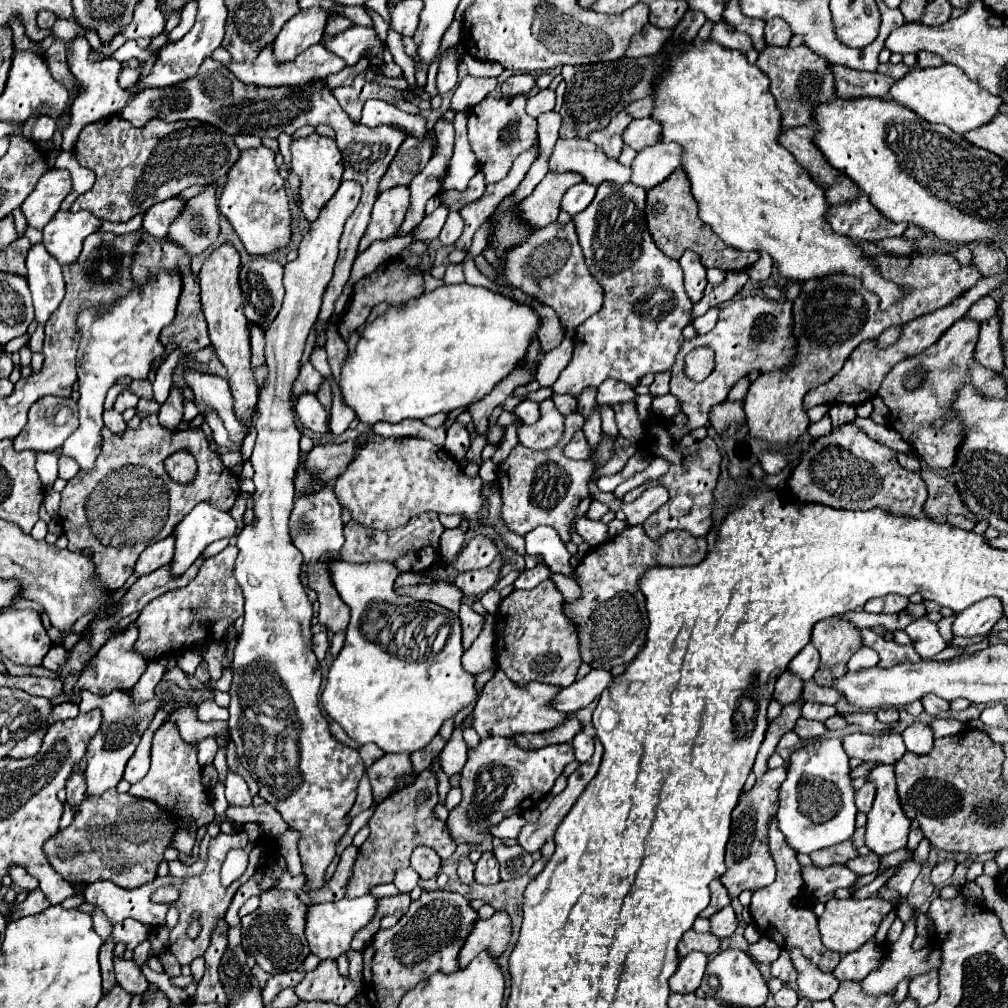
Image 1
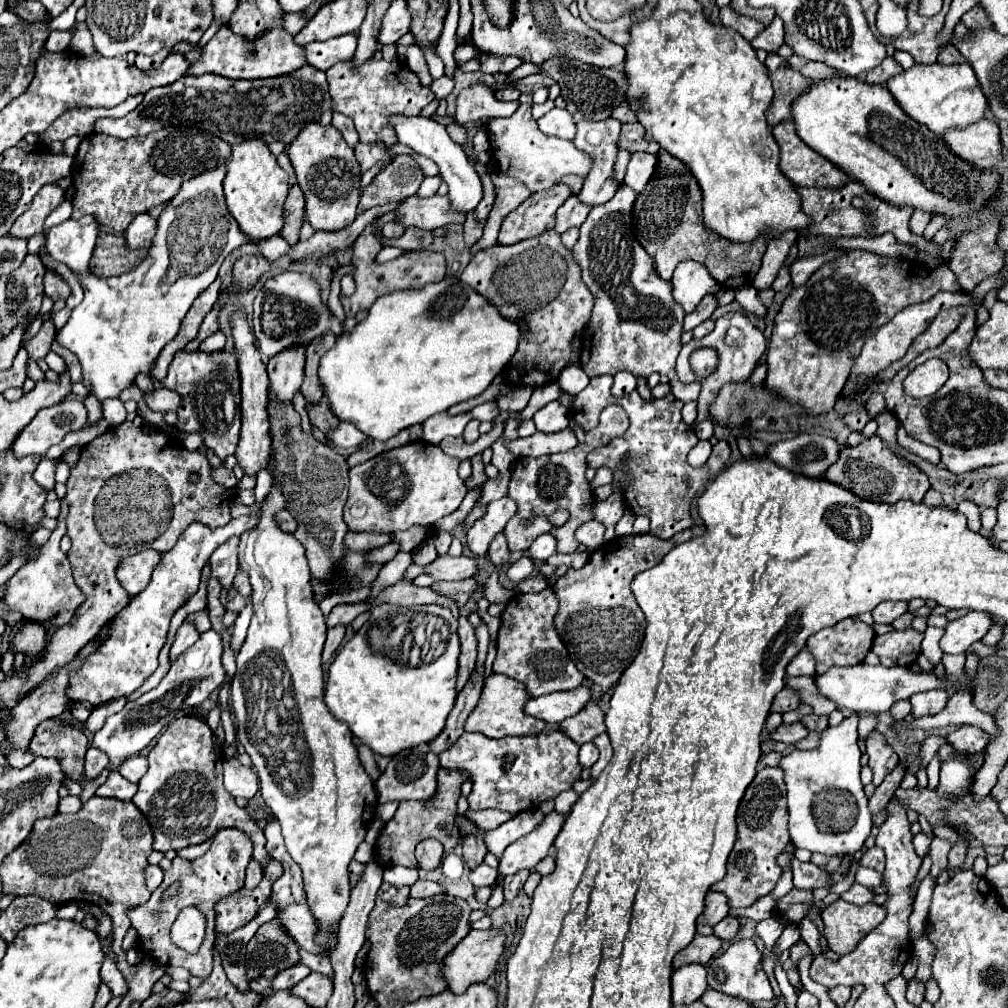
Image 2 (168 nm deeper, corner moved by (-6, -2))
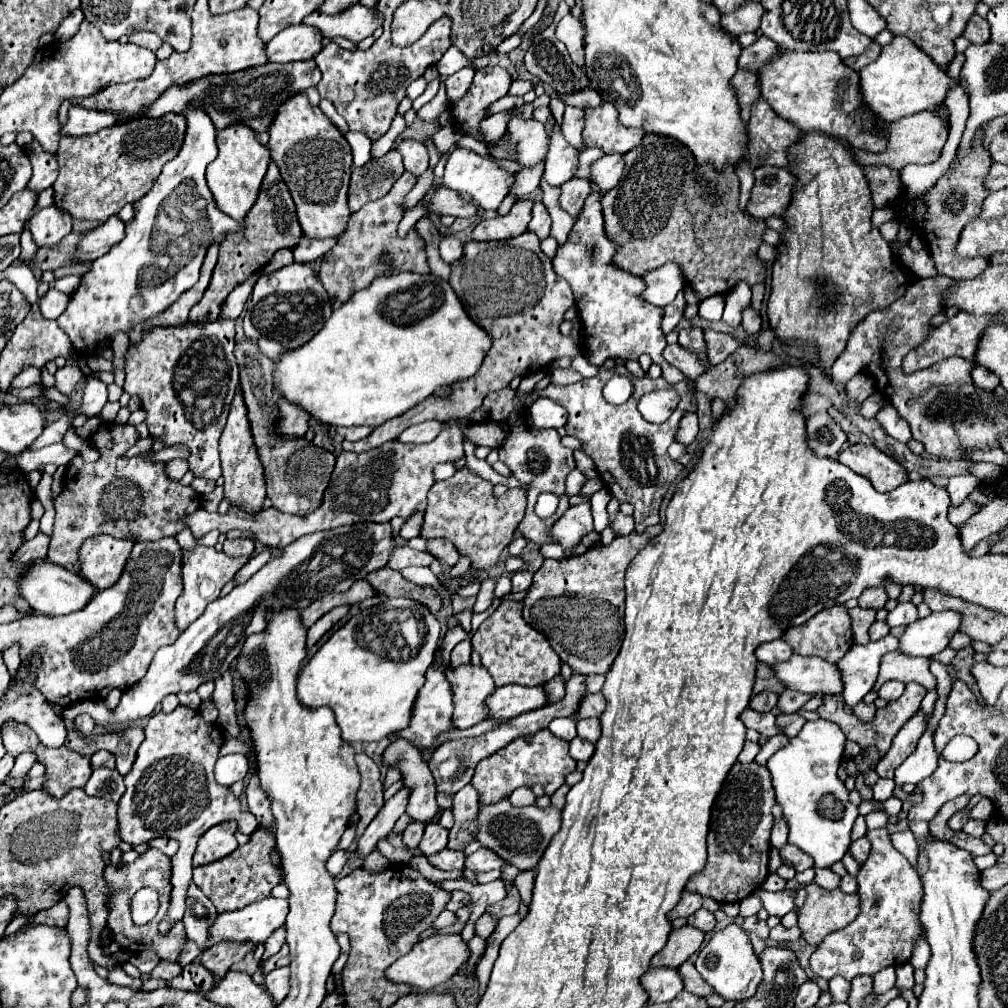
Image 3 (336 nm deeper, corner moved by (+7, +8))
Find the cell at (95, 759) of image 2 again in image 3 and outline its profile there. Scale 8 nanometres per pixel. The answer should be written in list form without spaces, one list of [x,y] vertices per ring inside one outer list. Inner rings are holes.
[[[79,714],[77,718],[75,718],[75,728],[83,734],[83,736],[93,736],[93,732],[95,732],[95,722],[93,722],[93,718],[91,716],[87,716],[87,714]]]

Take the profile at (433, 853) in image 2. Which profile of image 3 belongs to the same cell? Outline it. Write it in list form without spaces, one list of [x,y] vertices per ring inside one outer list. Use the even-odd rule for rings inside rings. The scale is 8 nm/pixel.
[[[411,822],[411,824],[405,828],[405,832],[403,832],[403,844],[405,844],[407,848],[415,850],[417,844],[419,844],[419,840],[423,838],[423,830],[425,830],[423,824],[419,824],[419,822]]]

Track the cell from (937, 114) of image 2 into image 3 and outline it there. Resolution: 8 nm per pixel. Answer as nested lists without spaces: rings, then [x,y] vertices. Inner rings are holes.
[[[895,36],[887,46],[883,46],[879,60],[867,64],[867,68],[861,68],[857,74],[865,106],[885,122],[895,122],[921,110],[931,110],[943,102],[949,88],[959,82],[949,78],[945,70],[941,70],[923,50],[915,48],[915,44],[903,36]]]

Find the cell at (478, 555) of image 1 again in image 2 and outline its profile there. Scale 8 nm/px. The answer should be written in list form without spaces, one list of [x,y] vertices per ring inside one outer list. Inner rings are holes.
[[[440,556],[434,560],[434,564],[428,568],[428,574],[434,576],[434,580],[464,580],[478,572],[478,562],[474,556]]]

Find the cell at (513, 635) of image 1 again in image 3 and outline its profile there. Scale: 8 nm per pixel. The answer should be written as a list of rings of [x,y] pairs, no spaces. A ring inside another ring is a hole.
[[[503,600],[501,606],[473,632],[473,650],[481,656],[481,666],[491,672],[495,686],[521,684],[539,686],[551,680],[561,670],[561,660],[543,634],[531,628],[521,616],[523,604],[515,600]]]

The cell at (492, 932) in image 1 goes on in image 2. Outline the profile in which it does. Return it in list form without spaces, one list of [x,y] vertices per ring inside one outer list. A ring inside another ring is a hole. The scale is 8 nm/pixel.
[[[490,928],[490,930],[470,930],[470,934],[452,950],[452,954],[448,954],[444,958],[444,978],[448,980],[448,988],[454,994],[460,994],[466,990],[468,984],[474,982],[484,982],[496,968],[498,958],[504,952],[504,942],[506,942],[506,934],[500,928]]]

